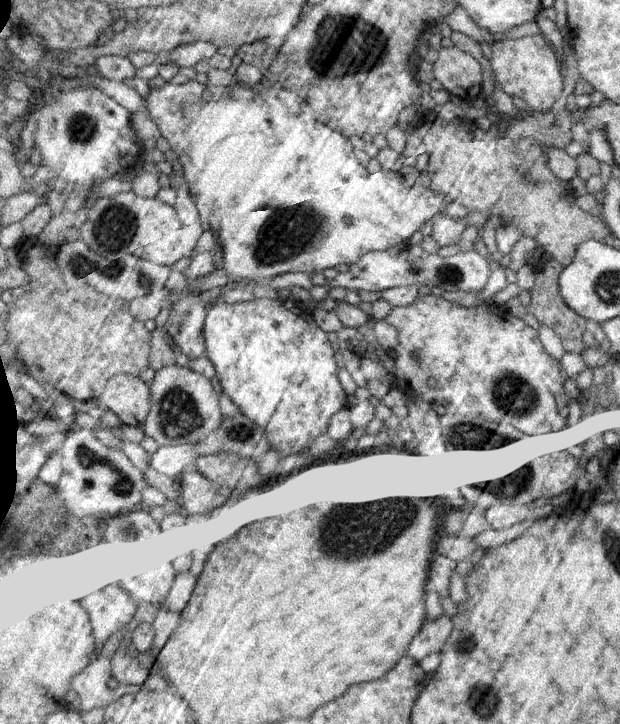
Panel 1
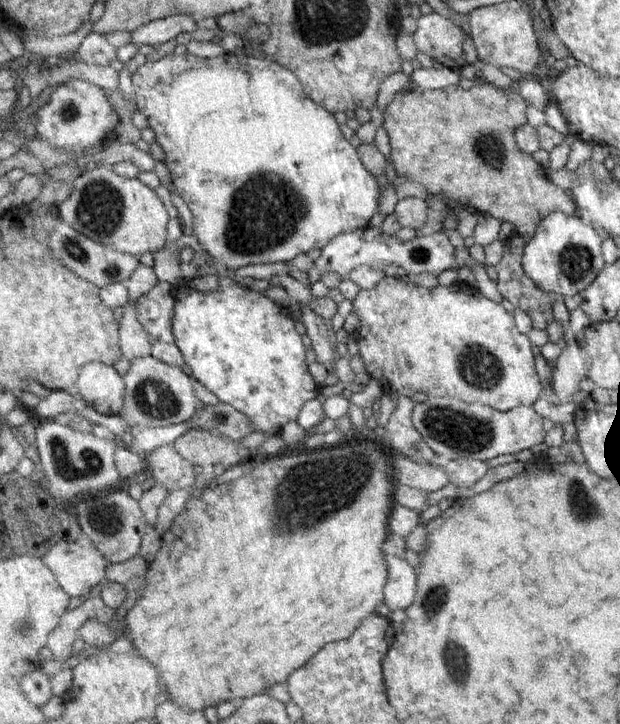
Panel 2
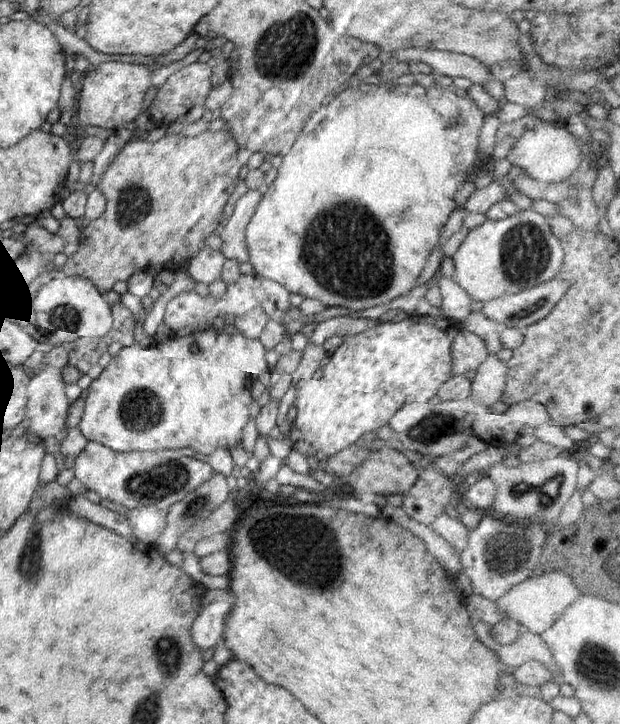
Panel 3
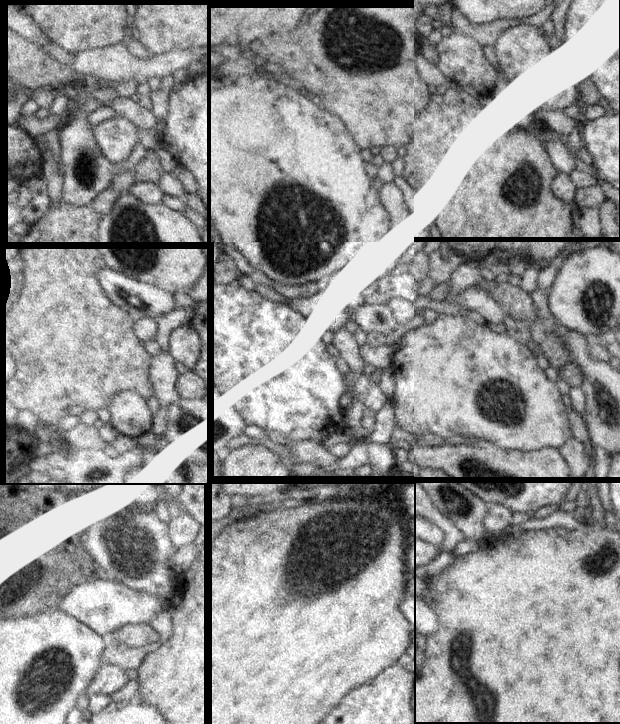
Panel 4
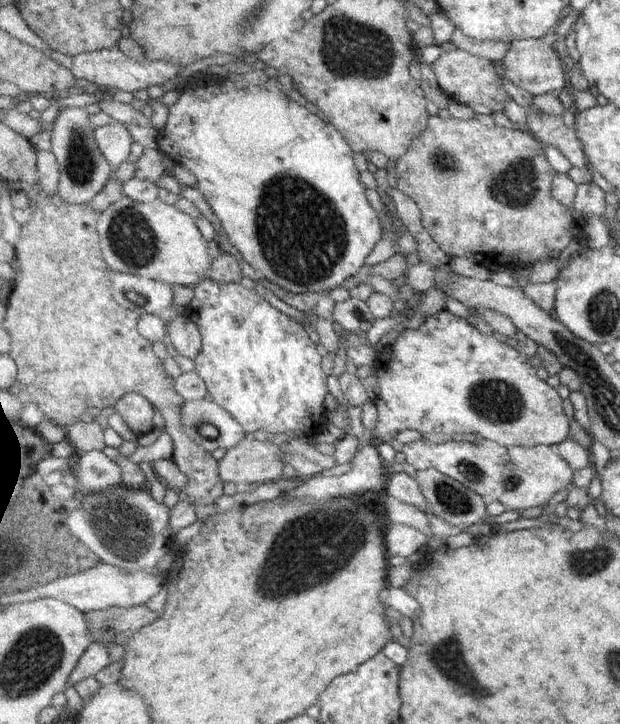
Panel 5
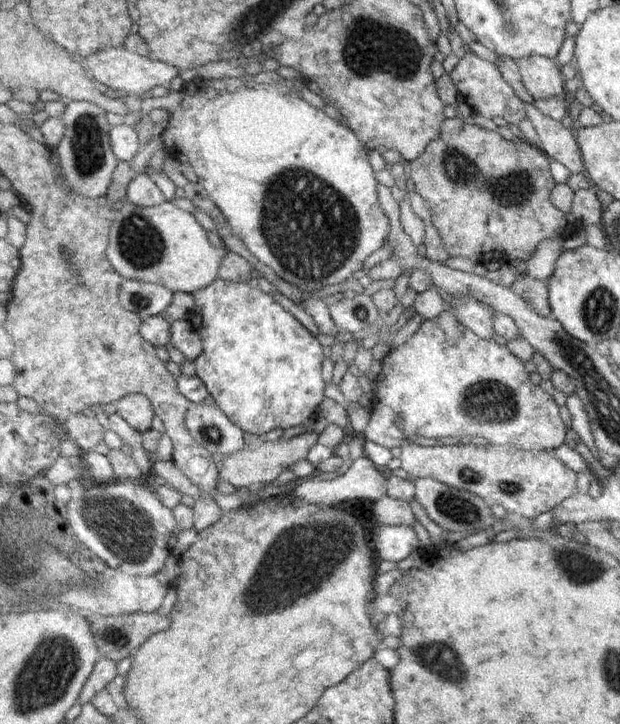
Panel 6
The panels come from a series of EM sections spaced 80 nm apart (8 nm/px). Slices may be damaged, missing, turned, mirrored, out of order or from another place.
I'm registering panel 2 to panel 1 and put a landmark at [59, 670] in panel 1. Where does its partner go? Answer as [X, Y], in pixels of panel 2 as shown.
[27, 627]

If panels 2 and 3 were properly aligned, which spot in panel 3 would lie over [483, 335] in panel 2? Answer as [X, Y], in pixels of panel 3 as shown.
[132, 380]

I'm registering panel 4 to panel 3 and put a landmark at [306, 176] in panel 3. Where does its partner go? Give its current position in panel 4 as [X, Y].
[333, 167]

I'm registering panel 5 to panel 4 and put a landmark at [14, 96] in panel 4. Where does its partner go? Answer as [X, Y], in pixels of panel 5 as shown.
[6, 98]

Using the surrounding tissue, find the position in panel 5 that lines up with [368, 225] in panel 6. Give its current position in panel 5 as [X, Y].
[356, 228]

